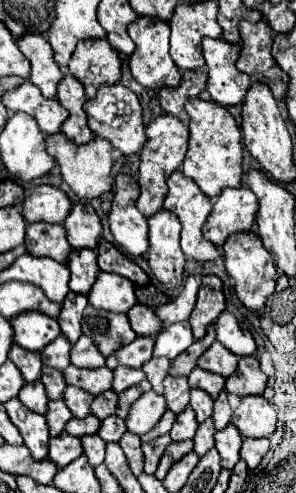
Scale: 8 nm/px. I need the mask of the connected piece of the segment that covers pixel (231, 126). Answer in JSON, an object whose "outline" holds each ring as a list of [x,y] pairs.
{"outline":[[[190,99],[186,101],[190,115],[190,143],[182,163],[182,171],[190,177],[206,197],[218,197],[224,187],[242,187],[242,143],[240,127],[226,107],[214,101]]]}

